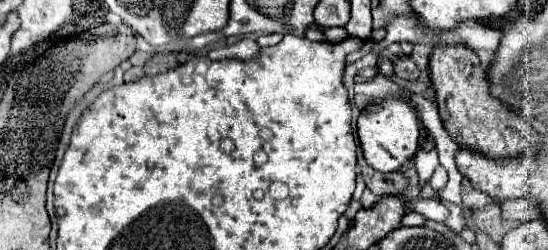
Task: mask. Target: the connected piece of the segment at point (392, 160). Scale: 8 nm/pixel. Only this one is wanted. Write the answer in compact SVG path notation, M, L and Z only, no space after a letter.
M390 94L384 100L374 100L368 104L360 118L358 118L358 138L362 144L362 152L366 162L380 172L394 172L408 160L418 150L418 140L420 140L420 116L416 108L410 104L400 94Z

